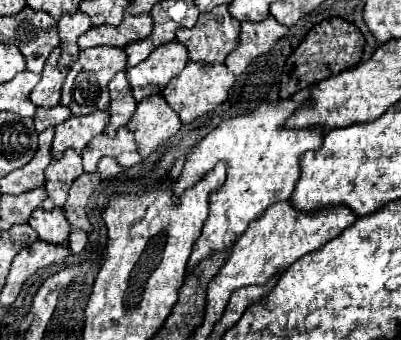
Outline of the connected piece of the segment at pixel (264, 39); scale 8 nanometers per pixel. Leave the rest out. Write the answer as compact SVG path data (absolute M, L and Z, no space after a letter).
M268 15L264 21L258 23L242 23L240 47L236 47L232 55L228 55L226 67L234 75L240 75L250 65L252 59L266 53L280 37L286 35L286 31L288 27L278 23L272 15Z

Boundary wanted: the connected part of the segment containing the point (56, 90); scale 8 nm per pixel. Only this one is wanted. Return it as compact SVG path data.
M48 63L42 71L42 79L40 83L34 87L34 91L30 93L30 101L36 107L54 107L60 101L60 87L64 83L64 77L68 73L68 67L58 67L54 63Z

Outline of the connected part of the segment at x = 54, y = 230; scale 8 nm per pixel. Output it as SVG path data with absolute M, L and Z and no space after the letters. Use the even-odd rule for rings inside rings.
M58 207L52 211L36 209L28 223L38 233L38 237L48 243L64 243L66 237L70 235L70 225L64 219L62 209L58 209Z

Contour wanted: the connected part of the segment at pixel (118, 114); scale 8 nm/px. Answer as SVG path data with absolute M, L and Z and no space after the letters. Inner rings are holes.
M124 71L116 73L116 77L110 81L110 99L110 123L104 129L104 135L114 135L120 127L124 127L136 109L136 101L132 97L132 89L128 85Z

